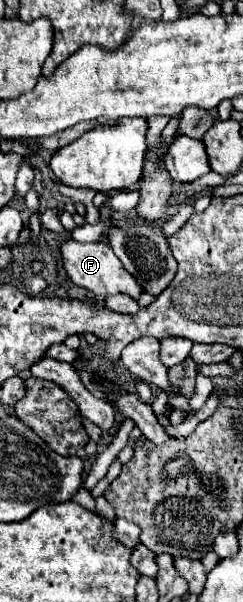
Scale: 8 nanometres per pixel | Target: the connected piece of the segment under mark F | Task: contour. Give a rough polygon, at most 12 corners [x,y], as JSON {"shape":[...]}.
{"shape":[[104,242],[60,244],[68,278],[102,296],[140,284]]}

